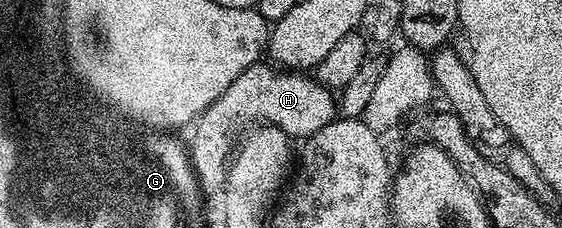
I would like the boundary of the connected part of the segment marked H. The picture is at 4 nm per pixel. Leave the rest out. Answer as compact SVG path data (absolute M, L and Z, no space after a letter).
M257 61L238 73L226 93L211 100L194 123L196 132L192 135L192 143L190 141L190 154L192 167L205 196L219 196L223 192L230 162L228 123L238 122L243 115L253 115L254 118L261 119L261 124L281 127L293 140L304 141L337 118L338 103L333 92L308 73L281 69L264 61Z

